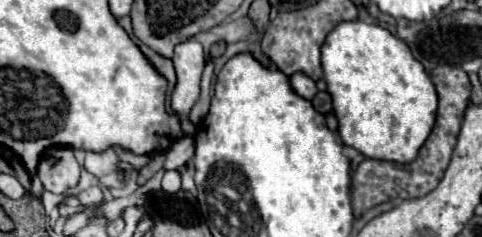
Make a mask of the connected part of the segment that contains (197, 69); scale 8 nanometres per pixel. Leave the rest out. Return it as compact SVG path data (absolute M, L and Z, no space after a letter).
M187 39L179 43L175 47L173 63L177 71L177 87L171 97L171 107L173 111L179 111L179 115L183 115L183 131L193 135L195 125L187 119L187 115L189 115L189 109L199 99L199 83L205 67L203 47L195 39Z

